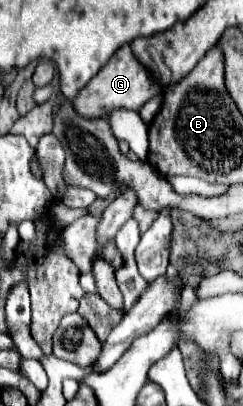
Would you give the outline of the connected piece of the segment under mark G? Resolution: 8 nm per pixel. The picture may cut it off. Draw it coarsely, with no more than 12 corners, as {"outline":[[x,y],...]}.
{"outline":[[126,44],[70,102],[82,118],[140,110],[162,88]]}

